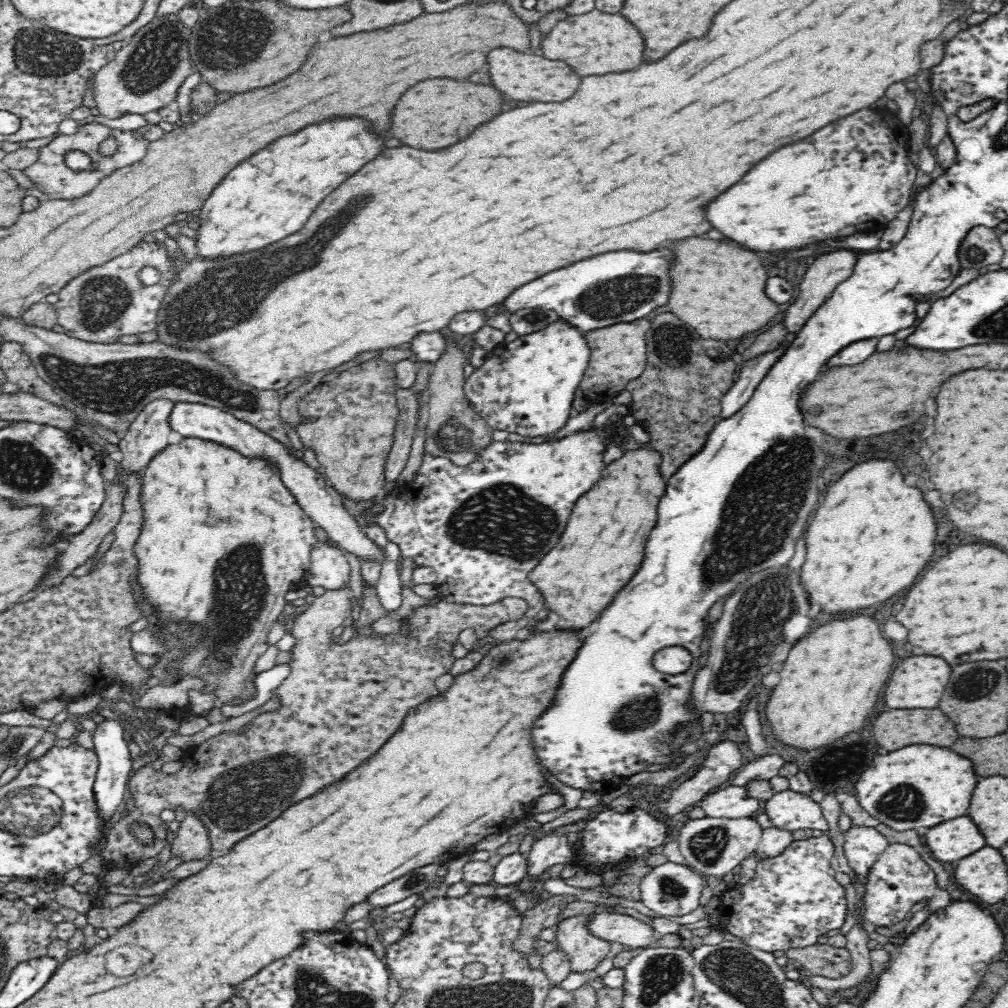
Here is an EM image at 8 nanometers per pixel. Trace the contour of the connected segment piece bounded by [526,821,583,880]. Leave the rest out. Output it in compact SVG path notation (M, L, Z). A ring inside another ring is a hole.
M571 822L552 829L540 837L527 852L529 861L528 875L542 880L546 878L546 870L550 866L562 863L572 863L568 834L582 829L583 822Z

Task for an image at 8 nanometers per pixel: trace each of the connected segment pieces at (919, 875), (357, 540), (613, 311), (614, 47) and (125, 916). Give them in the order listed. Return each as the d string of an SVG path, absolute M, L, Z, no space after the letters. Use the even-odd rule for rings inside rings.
M889 844L870 865L866 876L866 895L864 917L874 925L888 927L905 920L912 906L925 900L951 900L946 889L938 886L938 876L922 859L915 847L906 844Z
M177 403L170 416L170 426L176 432L176 438L200 438L202 441L233 449L238 455L245 456L250 460L252 458L265 460L269 466L277 468L281 481L297 500L302 511L314 522L316 527L322 528L328 534L331 542L346 552L354 554L361 563L364 560L377 562L380 565L386 562L385 547L374 543L366 535L358 520L346 507L344 495L329 483L326 475L309 466L303 457L298 457L293 450L289 450L280 440L275 440L261 428L245 420L240 420L228 412L223 412L221 409L195 403Z
M608 252L590 260L576 262L564 270L550 272L514 290L502 302L502 314L512 316L524 308L552 309L581 332L632 322L648 316L656 306L666 304L670 280L664 252ZM658 260L662 264L658 264Z
M594 9L581 15L569 16L542 40L544 56L550 60L566 60L580 76L608 74L634 70L644 62L644 40L638 28L622 16Z
M136 902L125 903L113 909L94 906L86 914L86 921L96 929L122 928L130 925L147 908Z

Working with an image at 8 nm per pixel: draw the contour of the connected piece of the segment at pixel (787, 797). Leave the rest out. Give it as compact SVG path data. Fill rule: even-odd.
M790 789L782 790L774 793L774 796L766 801L764 808L774 826L789 831L799 828L827 829L821 806L810 795Z

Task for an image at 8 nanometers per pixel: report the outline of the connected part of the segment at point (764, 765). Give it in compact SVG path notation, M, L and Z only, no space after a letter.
M775 751L755 757L749 763L742 765L730 780L725 782L725 785L734 785L745 787L751 780L754 779L770 779L778 774L778 770L782 768L785 760Z

